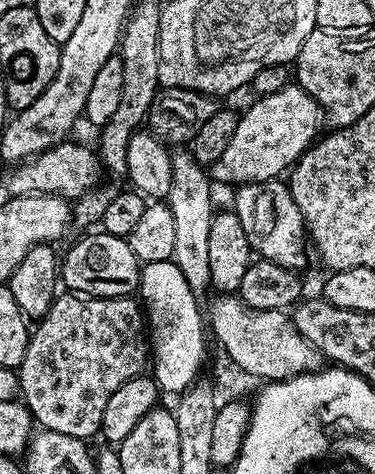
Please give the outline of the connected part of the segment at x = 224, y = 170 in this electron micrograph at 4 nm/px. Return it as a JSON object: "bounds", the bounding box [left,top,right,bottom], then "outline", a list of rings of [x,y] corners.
{"bounds":[210,83,322,187],"outline":[[[289,83],[282,91],[278,91],[274,95],[266,95],[253,102],[245,113],[239,114],[240,122],[234,131],[234,139],[230,139],[226,151],[222,151],[222,159],[218,159],[210,167],[210,177],[213,182],[221,181],[224,185],[239,187],[248,184],[249,181],[270,181],[279,178],[280,172],[284,168],[285,172],[289,167],[295,165],[305,149],[317,140],[318,134],[321,132],[321,130],[319,131],[320,121],[322,125],[320,106],[308,92],[295,83]]]}

